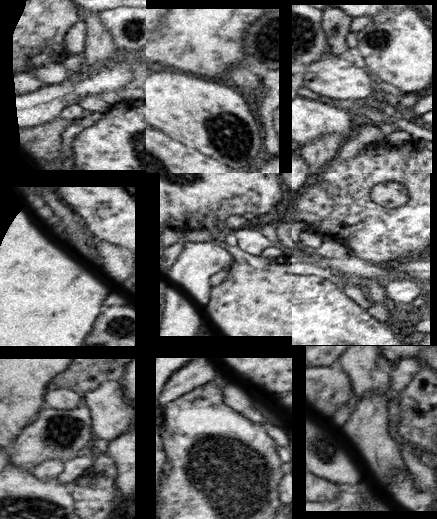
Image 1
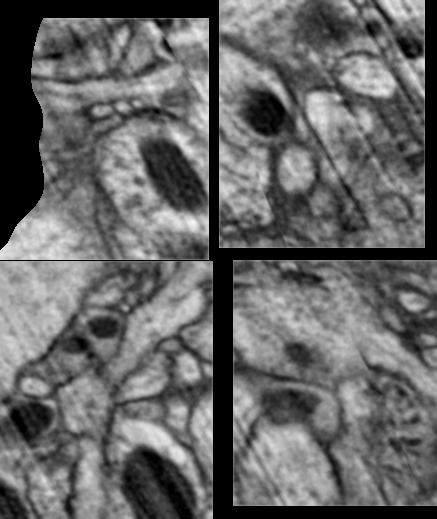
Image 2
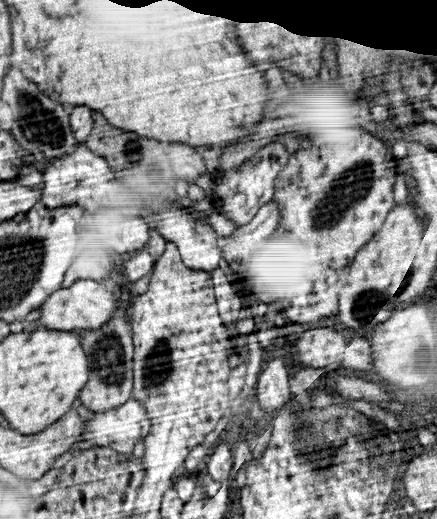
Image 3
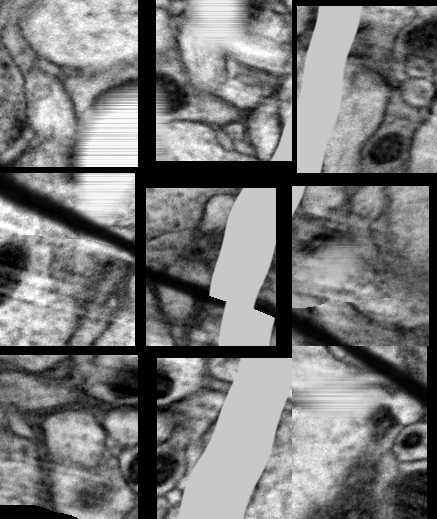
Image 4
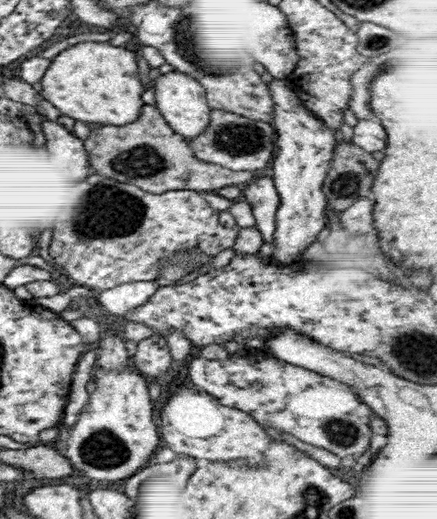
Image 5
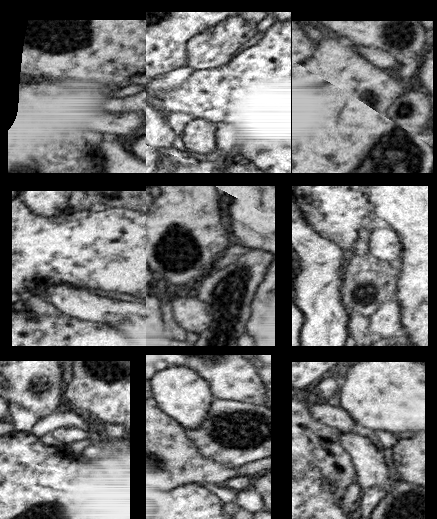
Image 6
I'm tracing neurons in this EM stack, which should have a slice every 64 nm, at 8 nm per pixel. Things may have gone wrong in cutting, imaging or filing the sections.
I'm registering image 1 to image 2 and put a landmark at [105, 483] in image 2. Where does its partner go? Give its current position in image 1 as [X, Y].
[170, 482]

